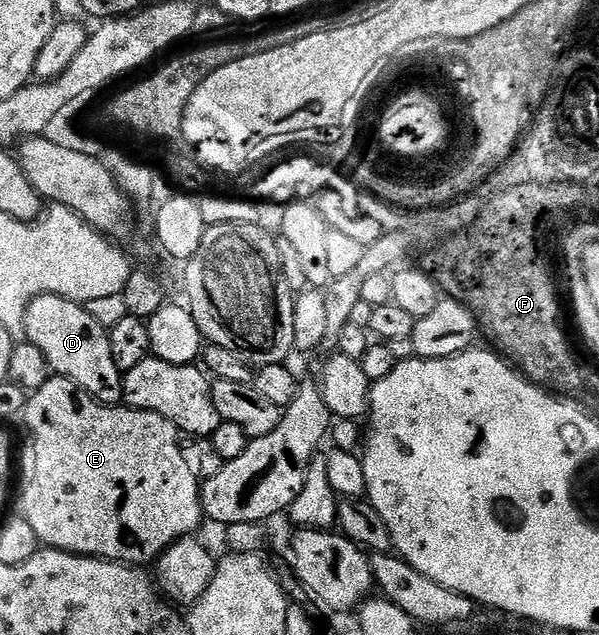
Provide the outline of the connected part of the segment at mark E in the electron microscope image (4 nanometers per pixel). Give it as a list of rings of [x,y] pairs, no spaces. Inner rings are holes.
[[[51,377],[43,389],[32,392],[25,404],[23,416],[25,427],[29,430],[29,440],[25,448],[19,451],[19,471],[21,467],[21,507],[20,514],[35,529],[35,537],[38,544],[54,551],[66,551],[72,555],[88,555],[95,559],[107,559],[118,563],[130,565],[149,565],[160,559],[162,553],[173,543],[180,539],[192,536],[203,524],[201,514],[201,488],[195,473],[187,469],[187,461],[183,461],[181,452],[183,443],[179,438],[179,432],[171,421],[159,417],[154,411],[134,411],[133,408],[124,405],[106,405],[97,402],[82,387],[76,387],[70,379]]]

